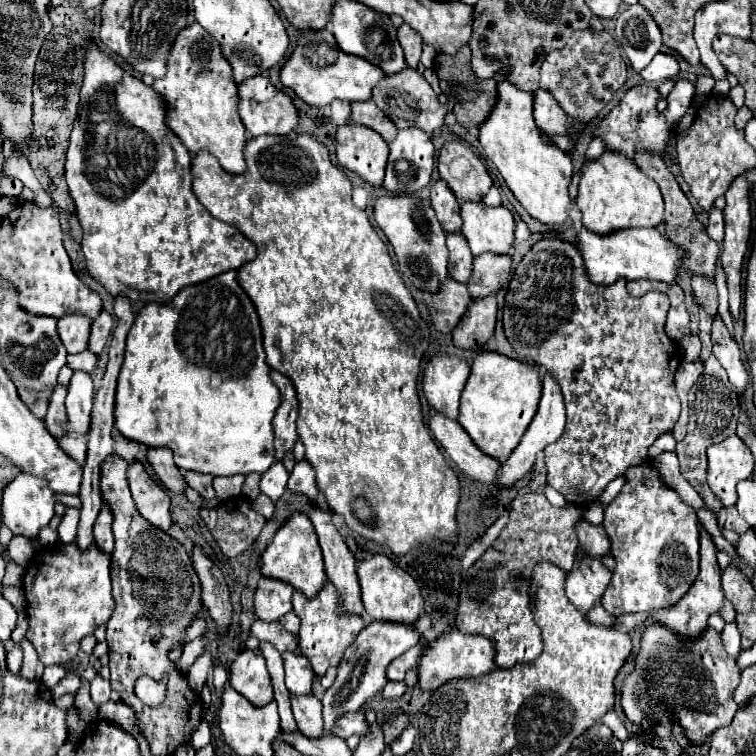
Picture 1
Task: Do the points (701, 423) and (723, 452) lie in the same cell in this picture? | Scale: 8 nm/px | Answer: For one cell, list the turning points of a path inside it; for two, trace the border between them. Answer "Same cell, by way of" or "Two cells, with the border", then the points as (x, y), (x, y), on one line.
Two cells, with the border (725, 508), (720, 499), (710, 489), (707, 482), (707, 448), (713, 444), (721, 443), (724, 439), (736, 434)

